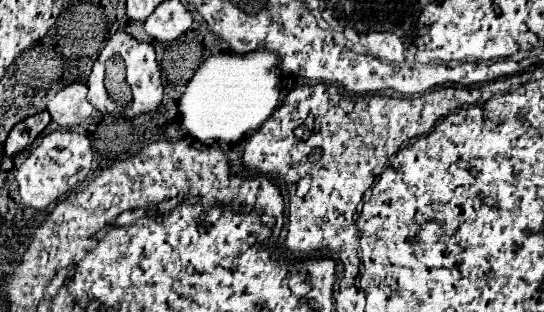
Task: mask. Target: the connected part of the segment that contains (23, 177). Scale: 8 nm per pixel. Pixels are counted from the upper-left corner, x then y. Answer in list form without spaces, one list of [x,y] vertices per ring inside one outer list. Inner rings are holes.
[[[54,130],[46,134],[42,142],[30,150],[30,156],[18,168],[16,182],[22,204],[32,206],[36,210],[48,208],[48,204],[56,202],[74,186],[80,186],[80,182],[90,172],[90,164],[92,164],[92,146],[86,134],[74,130]]]

